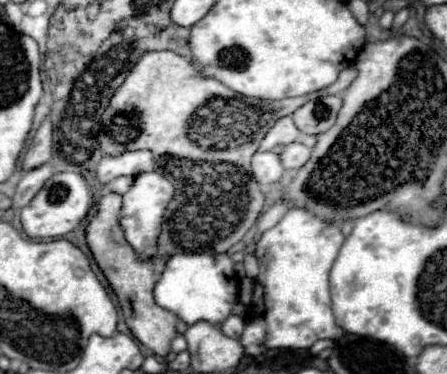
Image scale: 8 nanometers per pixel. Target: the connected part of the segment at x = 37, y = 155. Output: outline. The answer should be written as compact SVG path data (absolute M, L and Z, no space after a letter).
M45 120L39 126L37 134L33 136L33 140L31 140L31 144L23 156L21 170L29 172L33 168L47 164L51 160L51 146L53 146L53 126L51 126L51 120Z

